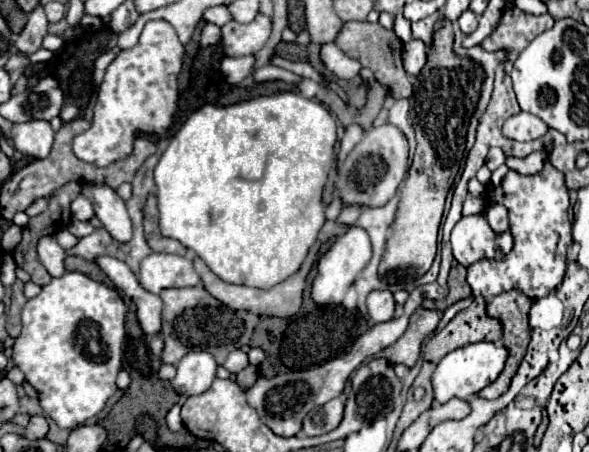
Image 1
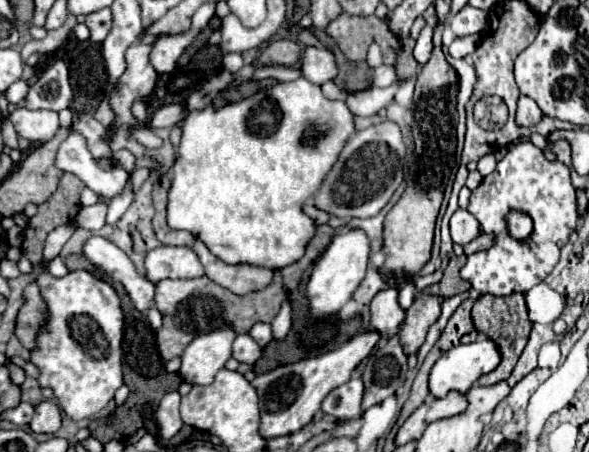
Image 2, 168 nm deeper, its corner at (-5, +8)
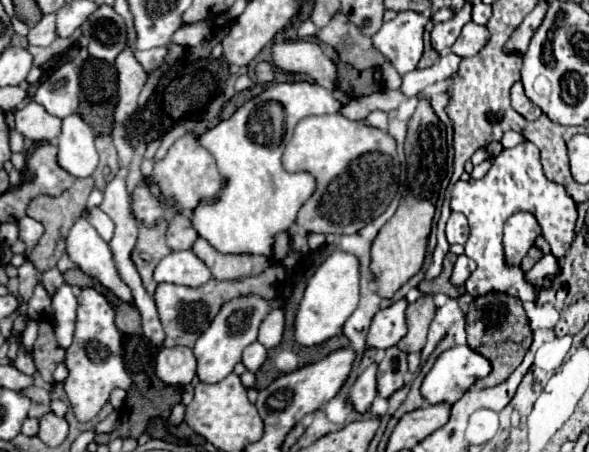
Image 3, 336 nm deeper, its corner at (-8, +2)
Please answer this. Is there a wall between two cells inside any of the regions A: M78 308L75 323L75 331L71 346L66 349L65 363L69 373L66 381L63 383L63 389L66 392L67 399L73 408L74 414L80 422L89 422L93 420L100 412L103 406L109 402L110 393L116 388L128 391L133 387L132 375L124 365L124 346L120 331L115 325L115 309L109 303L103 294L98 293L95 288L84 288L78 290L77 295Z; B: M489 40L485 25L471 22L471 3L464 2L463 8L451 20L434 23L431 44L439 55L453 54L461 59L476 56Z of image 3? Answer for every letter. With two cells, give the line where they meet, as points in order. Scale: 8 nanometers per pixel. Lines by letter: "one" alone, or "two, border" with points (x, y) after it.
A: one
B: two, border (470, 22), (468, 21), (461, 28), (460, 33), (449, 49), (450, 53)

